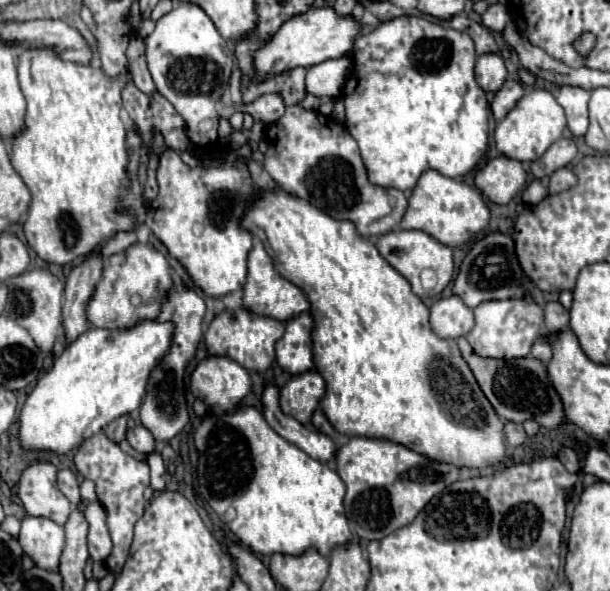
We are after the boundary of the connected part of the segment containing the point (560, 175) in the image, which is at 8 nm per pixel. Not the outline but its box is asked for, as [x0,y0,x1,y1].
[549,168,577,194]

